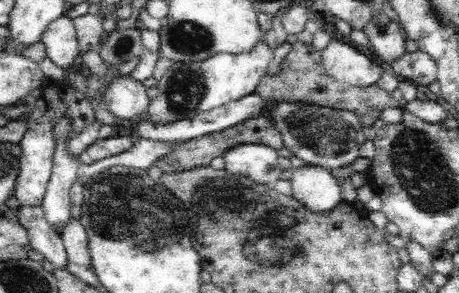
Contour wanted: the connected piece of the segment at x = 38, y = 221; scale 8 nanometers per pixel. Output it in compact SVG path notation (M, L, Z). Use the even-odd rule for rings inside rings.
M19 207L17 217L23 227L27 229L32 249L43 253L45 260L54 265L54 269L67 267L68 255L61 235L53 233L51 226L45 218L44 209L39 207Z

